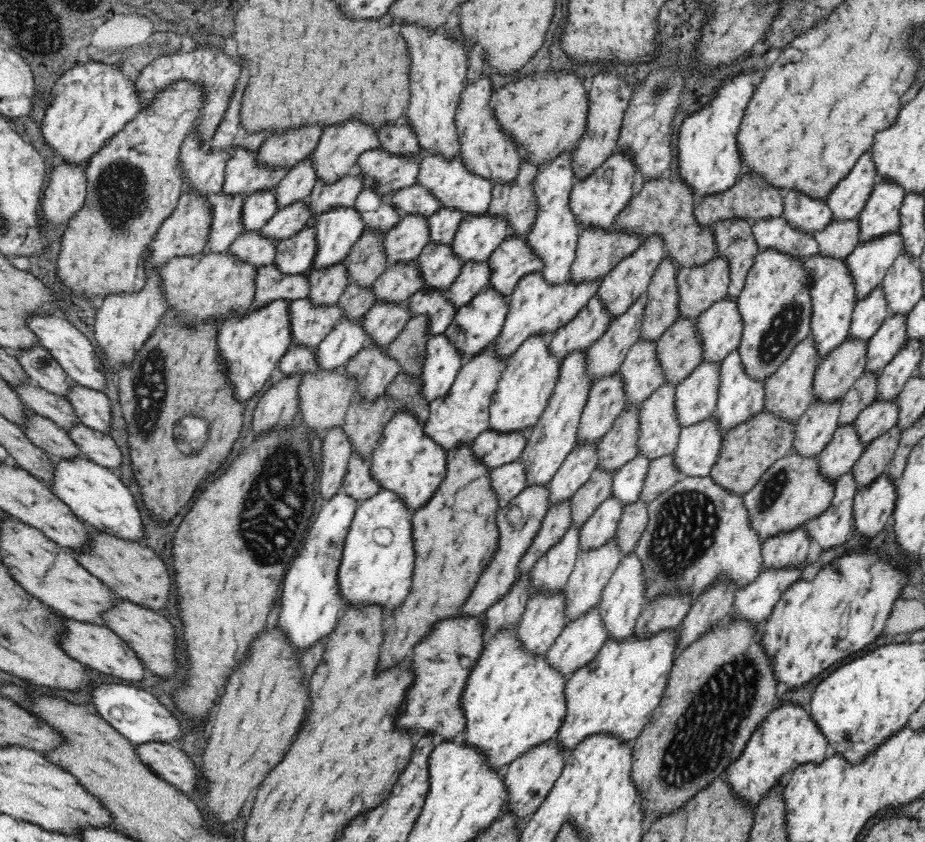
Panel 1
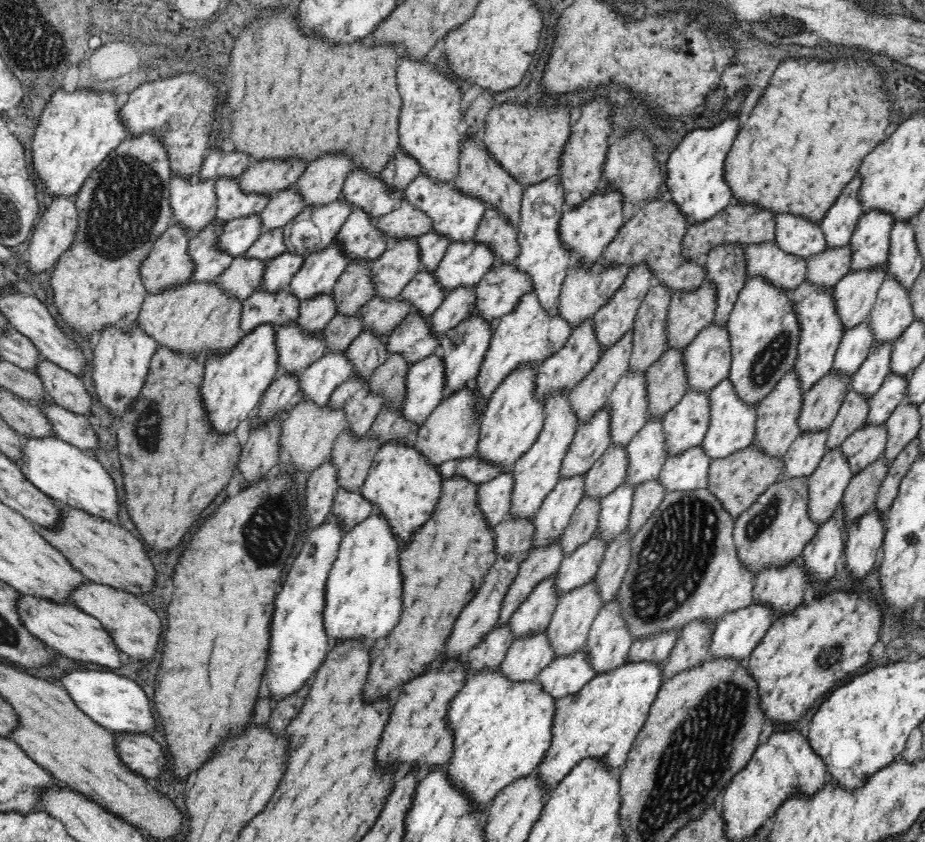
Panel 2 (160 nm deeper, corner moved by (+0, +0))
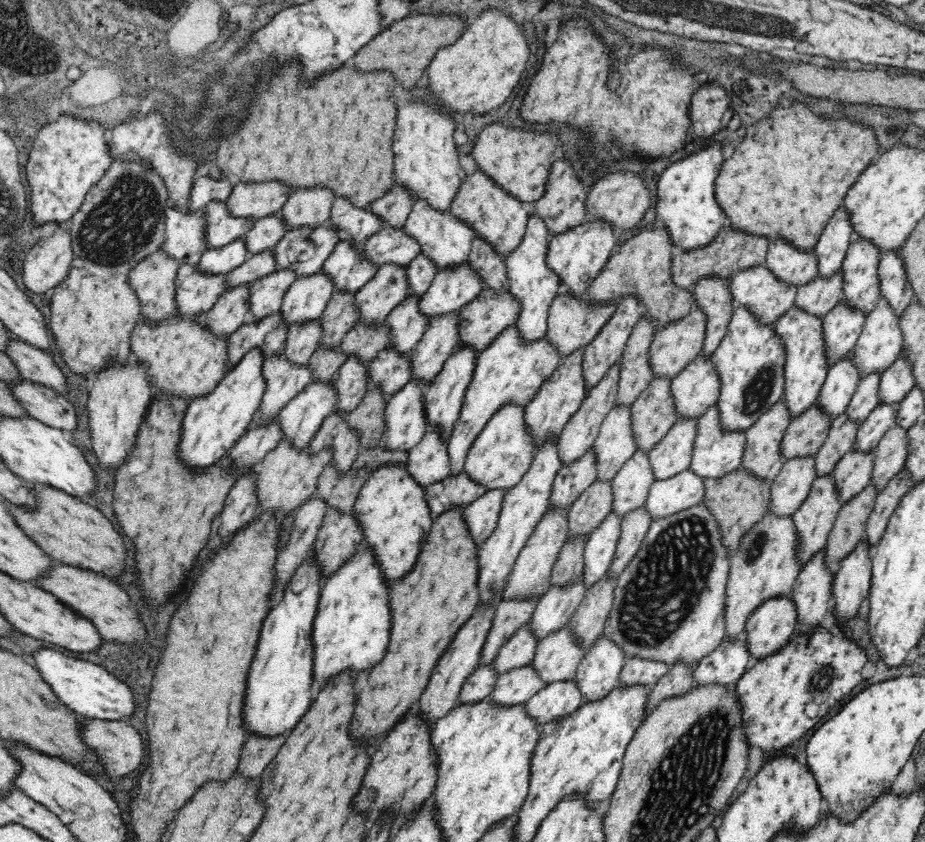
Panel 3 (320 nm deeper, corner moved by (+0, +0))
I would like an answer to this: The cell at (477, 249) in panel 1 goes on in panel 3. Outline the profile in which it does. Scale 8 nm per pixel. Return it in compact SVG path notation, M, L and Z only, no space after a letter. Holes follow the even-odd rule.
M464 263L457 269L438 271L430 288L421 296L418 309L427 318L429 327L434 318L459 314L482 290L482 279Z

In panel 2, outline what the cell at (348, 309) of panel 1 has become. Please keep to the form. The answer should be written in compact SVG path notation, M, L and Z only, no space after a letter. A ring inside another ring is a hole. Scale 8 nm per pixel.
M334 315L333 320L322 332L326 352L346 352L350 343L361 333L362 327L359 315L354 316L354 318L347 318L346 315Z

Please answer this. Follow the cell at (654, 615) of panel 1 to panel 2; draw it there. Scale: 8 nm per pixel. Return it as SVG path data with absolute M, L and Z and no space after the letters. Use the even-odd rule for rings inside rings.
M671 630L651 636L649 639L636 639L630 648L626 663L654 663L662 668L678 637L679 633Z

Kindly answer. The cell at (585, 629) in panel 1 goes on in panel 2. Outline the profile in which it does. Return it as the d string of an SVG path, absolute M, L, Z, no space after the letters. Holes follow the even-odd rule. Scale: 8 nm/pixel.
M584 651L551 661L539 674L538 685L554 702L568 695L576 695L594 678L594 669Z

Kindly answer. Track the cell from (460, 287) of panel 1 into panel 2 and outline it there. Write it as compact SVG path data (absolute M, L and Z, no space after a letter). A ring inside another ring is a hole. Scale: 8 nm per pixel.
M457 288L446 294L442 304L433 312L430 333L440 342L448 331L455 329L464 319L472 317L476 312L474 288Z

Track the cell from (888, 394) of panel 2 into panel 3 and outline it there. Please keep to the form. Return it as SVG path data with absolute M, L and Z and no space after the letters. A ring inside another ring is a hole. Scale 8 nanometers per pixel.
M878 404L875 409L872 409L859 426L851 450L858 453L872 453L885 434L894 428L897 422L896 412L896 407L890 405Z

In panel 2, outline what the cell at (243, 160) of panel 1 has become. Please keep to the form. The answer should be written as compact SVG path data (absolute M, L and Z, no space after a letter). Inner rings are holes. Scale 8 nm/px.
M227 178L215 182L217 213L213 220L214 225L220 223L224 226L234 219L258 215L269 203L268 197L264 195L244 195L238 182L239 178Z

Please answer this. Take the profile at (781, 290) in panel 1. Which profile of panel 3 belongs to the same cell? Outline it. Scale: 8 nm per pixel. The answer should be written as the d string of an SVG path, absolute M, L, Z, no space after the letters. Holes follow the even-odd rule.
M737 308L711 361L718 375L718 423L729 433L746 432L762 415L766 414L784 394L784 347L774 333L772 325L762 325L745 308Z

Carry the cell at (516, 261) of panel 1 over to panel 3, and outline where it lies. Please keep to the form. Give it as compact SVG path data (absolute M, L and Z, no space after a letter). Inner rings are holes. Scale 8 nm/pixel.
M483 289L481 294L467 305L459 312L456 346L457 349L470 347L476 356L486 350L506 327L514 325L519 316L518 301L507 290L503 293L494 293L492 289Z

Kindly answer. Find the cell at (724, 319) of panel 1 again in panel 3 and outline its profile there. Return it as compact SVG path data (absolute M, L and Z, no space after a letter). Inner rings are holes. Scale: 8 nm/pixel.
M702 352L678 376L671 380L670 395L674 401L676 421L694 419L702 415L718 400L720 383L714 363Z

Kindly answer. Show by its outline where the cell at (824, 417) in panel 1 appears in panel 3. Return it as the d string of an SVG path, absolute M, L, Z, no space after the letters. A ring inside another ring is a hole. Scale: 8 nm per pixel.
M814 457L786 461L771 484L768 511L778 518L793 518L815 479Z

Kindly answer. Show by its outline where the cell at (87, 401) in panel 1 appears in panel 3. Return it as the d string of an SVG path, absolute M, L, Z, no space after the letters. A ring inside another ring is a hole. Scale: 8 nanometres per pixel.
M16 336L10 337L4 353L16 365L22 379L53 388L59 395L66 392L66 378L52 357Z

